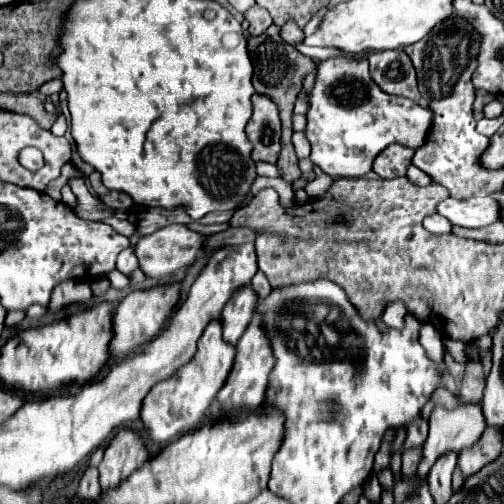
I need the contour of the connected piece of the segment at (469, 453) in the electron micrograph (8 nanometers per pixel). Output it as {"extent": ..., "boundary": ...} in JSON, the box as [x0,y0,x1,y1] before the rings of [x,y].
{"extent":[458,429,502,477],"boundary":[[[486,429],[476,445],[466,447],[458,453],[458,467],[466,477],[478,473],[484,465],[492,463],[502,451],[502,433],[500,429]]]}

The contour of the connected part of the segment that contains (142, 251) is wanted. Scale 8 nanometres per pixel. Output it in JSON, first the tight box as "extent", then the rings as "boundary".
{"extent":[134,225,204,277],"boundary":[[[168,225],[156,233],[140,237],[140,241],[134,245],[134,253],[138,257],[138,267],[146,277],[168,277],[170,273],[188,267],[194,263],[196,253],[202,249],[204,235],[190,231],[186,225]]]}

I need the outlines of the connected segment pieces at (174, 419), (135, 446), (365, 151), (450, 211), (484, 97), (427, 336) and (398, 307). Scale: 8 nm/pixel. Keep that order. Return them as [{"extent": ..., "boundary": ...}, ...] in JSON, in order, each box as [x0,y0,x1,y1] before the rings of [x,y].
[{"extent":[140,321,236,445],"boundary":[[[220,321],[208,325],[204,335],[200,337],[196,357],[188,365],[184,365],[184,369],[180,369],[180,373],[176,373],[176,377],[172,377],[168,381],[160,381],[160,385],[154,385],[142,403],[140,419],[144,423],[144,431],[146,431],[148,439],[152,443],[164,445],[164,443],[180,437],[182,433],[194,429],[202,421],[206,409],[214,401],[216,393],[222,389],[222,385],[232,369],[234,353],[236,353],[236,349],[222,341]]]},{"extent":[98,429,148,491],"boundary":[[[130,429],[118,431],[116,437],[106,447],[102,463],[98,465],[100,489],[108,491],[118,487],[136,469],[140,469],[140,465],[146,459],[148,459],[148,451],[140,441],[140,437]]]},{"extent":[306,55,432,177],"boundary":[[[338,55],[318,63],[314,87],[308,91],[306,119],[312,163],[330,177],[364,177],[384,147],[398,143],[418,149],[432,123],[432,111],[412,99],[384,93],[370,77],[366,59]]]},{"extent":[436,197,500,229],"boundary":[[[468,197],[468,199],[444,199],[436,213],[446,217],[452,225],[480,229],[484,225],[492,225],[498,221],[500,207],[492,197]]]},{"extent":[474,89,496,119],"boundary":[[[478,89],[476,91],[476,105],[474,105],[474,117],[476,119],[482,119],[484,115],[482,115],[482,109],[484,109],[484,105],[486,103],[490,103],[490,101],[494,101],[496,99],[496,95],[494,93],[490,93],[490,91],[484,91],[484,89]]]},{"extent":[420,323,446,365],"boundary":[[[424,323],[420,329],[422,329],[420,343],[426,349],[428,357],[432,361],[440,361],[440,365],[446,365],[444,363],[444,343],[442,343],[442,335],[438,333],[438,329],[434,325],[428,325],[428,323]]]},{"extent":[382,303,404,329],"boundary":[[[392,303],[388,305],[388,309],[384,311],[384,317],[382,321],[388,325],[388,327],[394,327],[394,329],[402,329],[404,325],[404,305],[402,303]]]}]

